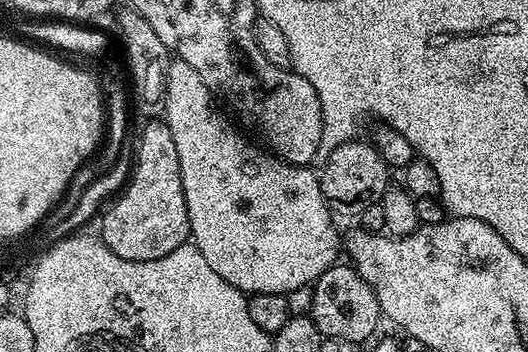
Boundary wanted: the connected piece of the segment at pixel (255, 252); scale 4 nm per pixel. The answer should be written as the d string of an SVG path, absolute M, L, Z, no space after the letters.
M178 59L168 60L167 83L162 93L161 105L163 101L163 109L167 112L165 120L169 131L173 135L173 143L177 143L177 159L181 163L181 183L185 191L185 203L187 204L189 223L191 224L190 240L201 251L201 255L205 255L205 263L209 263L209 267L213 271L217 271L217 275L221 275L221 279L225 279L225 283L237 287L242 293L248 295L252 293L281 293L286 295L295 288L310 286L329 266L336 264L340 260L341 235L339 239L339 233L335 230L336 218L321 195L318 176L314 172L310 173L312 171L310 168L302 165L291 165L288 161L280 161L278 157L272 155L266 148L260 147L258 144L255 144L256 146L250 145L219 114L219 109L215 106L216 98L213 96L211 89L205 83L205 79L201 79L201 75L197 75L197 71L193 71L193 67L189 67L189 63Z

